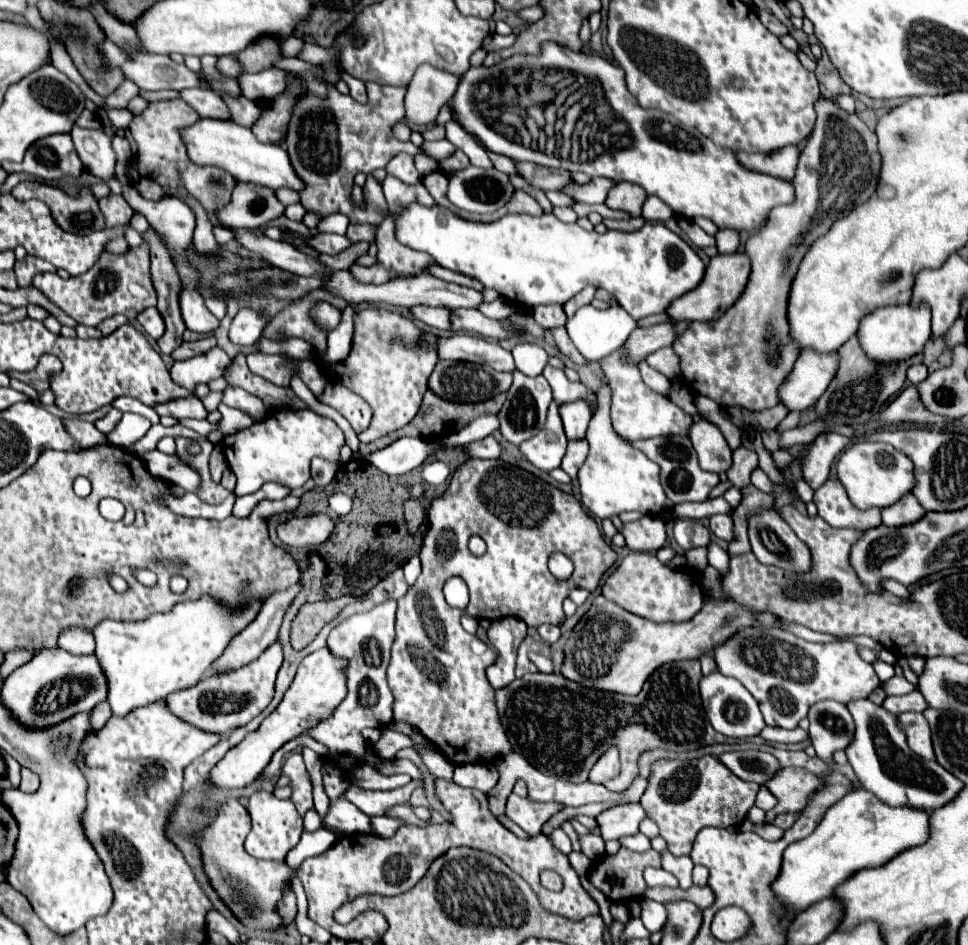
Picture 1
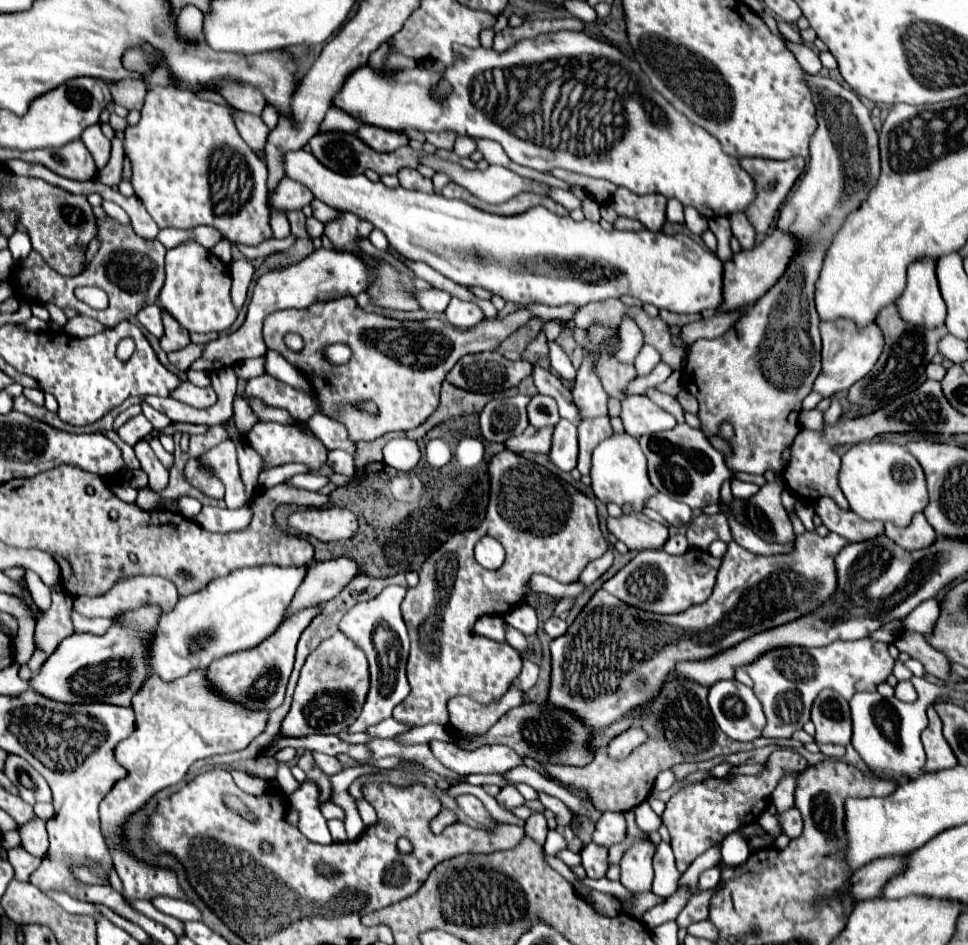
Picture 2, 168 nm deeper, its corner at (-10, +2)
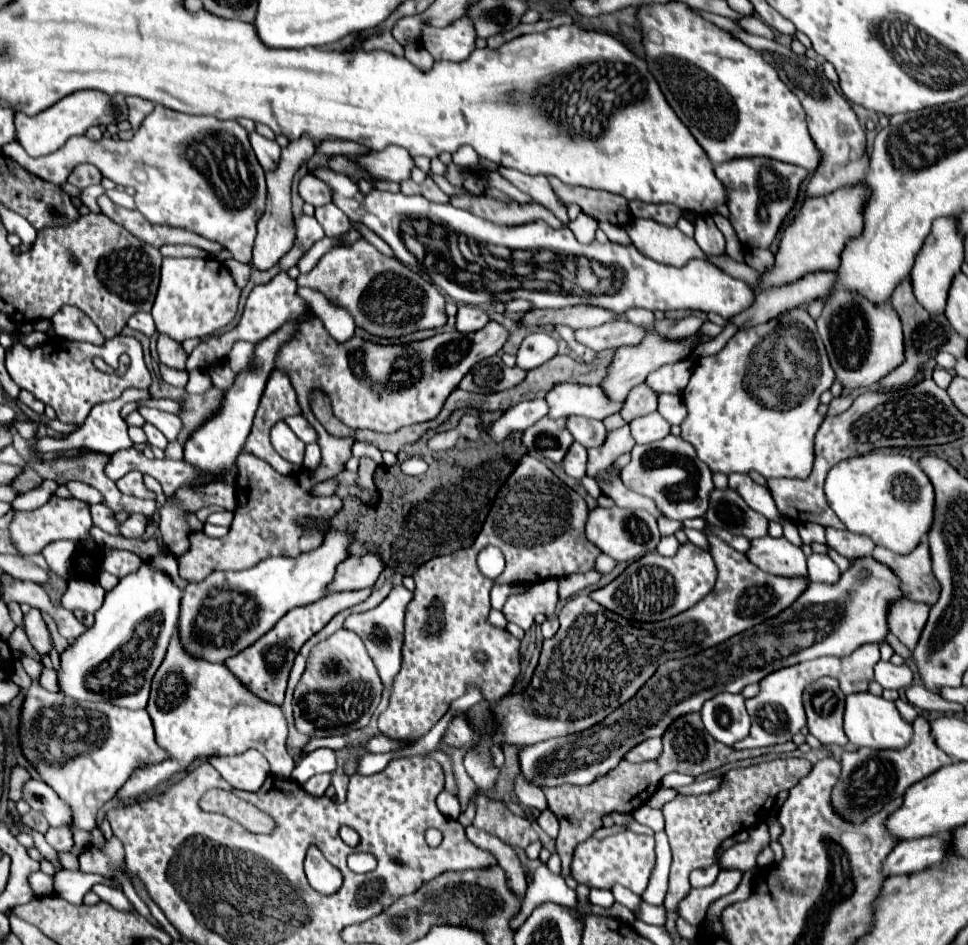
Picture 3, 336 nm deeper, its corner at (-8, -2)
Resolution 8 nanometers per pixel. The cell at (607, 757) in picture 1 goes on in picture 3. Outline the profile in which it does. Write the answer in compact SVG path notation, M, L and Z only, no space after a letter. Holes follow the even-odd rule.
M650 738L646 742L642 742L640 746L636 746L634 750L630 750L630 754L626 754L628 762L648 762L654 760L662 754L662 740L660 738Z

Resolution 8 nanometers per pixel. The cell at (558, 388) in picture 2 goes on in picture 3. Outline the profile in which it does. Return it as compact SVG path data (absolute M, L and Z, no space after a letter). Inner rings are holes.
M570 416L568 430L586 448L602 446L602 438L606 438L606 428L600 420L590 420L590 418L582 418L582 416Z

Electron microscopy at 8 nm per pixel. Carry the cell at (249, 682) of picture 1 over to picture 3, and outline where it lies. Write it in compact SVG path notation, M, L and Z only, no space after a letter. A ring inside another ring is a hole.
M372 588L354 590L354 592L332 592L324 598L320 598L318 602L312 602L310 606L290 610L290 614L286 614L286 618L282 618L282 622L278 622L278 626L274 626L274 630L270 630L270 634L266 634L258 642L254 642L254 646L250 646L250 650L242 650L242 654L236 654L234 658L228 658L224 664L230 668L230 672L234 672L234 676L238 680L242 680L262 700L282 704L288 674L290 674L290 668L294 664L294 658L296 658L298 650L318 630L322 630L326 626L326 622L330 622L330 618L334 618L334 614L338 614L346 608L352 608L354 604L364 602L370 596L370 590Z

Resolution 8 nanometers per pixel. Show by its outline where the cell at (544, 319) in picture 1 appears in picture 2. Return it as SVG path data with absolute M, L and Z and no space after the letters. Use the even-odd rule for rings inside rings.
M548 320L548 322L544 324L544 334L546 334L546 338L548 338L548 340L556 340L556 338L560 336L564 324L566 324L564 320Z

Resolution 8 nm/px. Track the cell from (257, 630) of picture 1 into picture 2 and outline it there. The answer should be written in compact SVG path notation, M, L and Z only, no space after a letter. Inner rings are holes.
M350 558L312 562L308 574L304 576L304 582L300 584L300 590L296 590L296 598L292 598L292 606L288 606L288 614L284 614L284 620L300 612L302 608L312 608L318 606L320 602L330 600L356 574L358 574L356 562L352 562Z

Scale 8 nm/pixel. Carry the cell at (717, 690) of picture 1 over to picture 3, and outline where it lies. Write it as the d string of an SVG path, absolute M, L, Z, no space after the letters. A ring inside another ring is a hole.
M718 694L702 708L704 728L714 740L732 746L750 732L750 716L744 708L742 694Z

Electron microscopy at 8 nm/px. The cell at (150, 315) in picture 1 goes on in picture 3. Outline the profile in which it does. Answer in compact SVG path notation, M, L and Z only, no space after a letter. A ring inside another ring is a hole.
M136 312L134 316L130 316L128 326L132 330L138 330L138 332L146 334L146 336L152 336L156 332L156 326L154 326L154 320L152 320L150 312Z

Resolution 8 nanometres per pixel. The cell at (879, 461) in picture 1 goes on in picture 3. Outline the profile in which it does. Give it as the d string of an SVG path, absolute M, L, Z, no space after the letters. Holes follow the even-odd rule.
M874 450L838 462L828 472L824 494L850 532L868 536L876 546L886 546L894 554L910 554L926 538L934 520L932 482L918 462L900 452Z

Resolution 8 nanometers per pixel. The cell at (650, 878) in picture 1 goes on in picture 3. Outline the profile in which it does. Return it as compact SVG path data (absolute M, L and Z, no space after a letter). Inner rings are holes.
M656 832L654 838L656 838L656 866L654 866L650 884L642 894L642 900L652 906L662 906L668 890L668 872L670 872L672 854L670 854L666 832Z

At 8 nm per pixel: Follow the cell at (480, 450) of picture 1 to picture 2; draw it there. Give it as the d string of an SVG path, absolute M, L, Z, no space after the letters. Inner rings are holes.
M528 426L528 430L524 430L524 434L510 438L508 442L504 442L506 450L510 452L542 452L546 454L550 450L550 438L552 438L552 428L542 428L536 430L532 426Z

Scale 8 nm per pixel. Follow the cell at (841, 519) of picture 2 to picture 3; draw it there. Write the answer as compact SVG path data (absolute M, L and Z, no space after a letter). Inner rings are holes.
M826 528L826 538L828 538L828 546L848 560L870 556L874 550L874 542L870 538L860 536L860 534L852 534L848 530Z

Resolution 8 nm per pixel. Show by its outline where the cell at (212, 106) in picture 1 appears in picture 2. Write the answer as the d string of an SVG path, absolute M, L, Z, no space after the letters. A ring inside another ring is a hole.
M230 106L230 114L234 118L234 124L236 124L242 140L252 150L262 150L266 144L266 136L270 132L270 128L264 124L264 120L254 114L244 114L242 110L234 110L232 106Z

